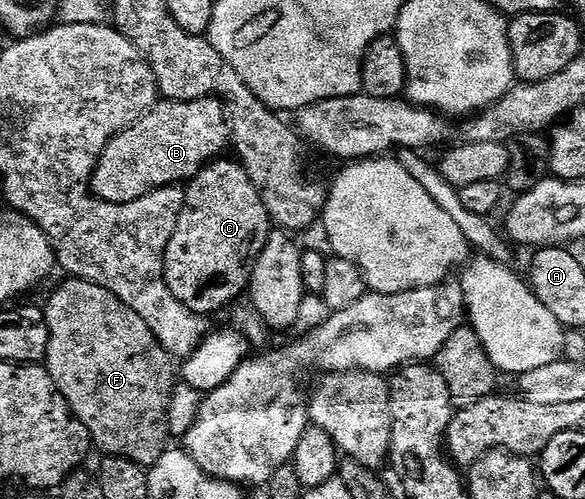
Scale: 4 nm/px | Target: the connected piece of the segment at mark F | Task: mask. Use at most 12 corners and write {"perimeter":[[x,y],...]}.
{"perimeter":[[94,282],[43,305],[50,378],[109,456],[169,451],[174,357]]}

